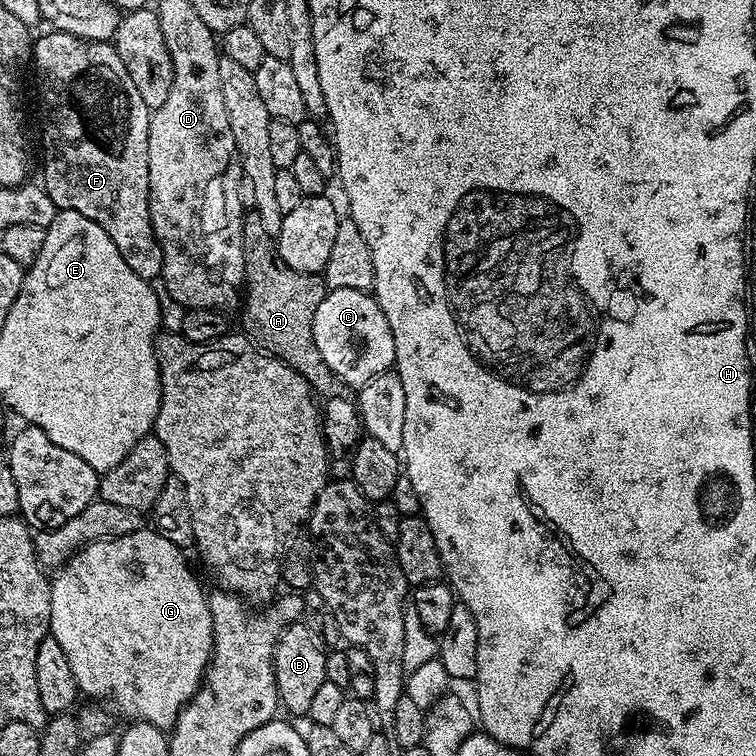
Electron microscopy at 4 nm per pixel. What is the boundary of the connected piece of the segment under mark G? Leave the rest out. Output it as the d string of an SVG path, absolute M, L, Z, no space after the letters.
M145 526L136 532L125 536L118 536L110 540L95 540L76 552L62 567L51 577L52 592L50 593L50 635L62 646L66 654L66 662L70 662L70 670L74 670L74 682L81 693L84 692L88 698L95 698L97 701L107 701L107 696L116 703L115 711L121 717L129 716L129 721L135 722L145 720L155 728L171 729L175 724L180 709L188 703L190 697L200 688L204 682L204 669L207 668L212 657L212 615L206 595L206 588L200 585L198 577L192 573L188 565L185 553L174 542L162 538L151 527Z

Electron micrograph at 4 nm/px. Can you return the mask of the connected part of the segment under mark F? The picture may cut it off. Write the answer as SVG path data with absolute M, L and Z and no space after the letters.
M46 31L45 36L36 36L32 45L31 67L36 68L36 96L40 99L40 112L44 115L44 121L40 124L40 140L44 143L44 180L42 187L49 198L54 202L57 210L74 210L82 214L82 218L90 218L90 222L98 222L106 234L110 234L110 242L118 246L118 254L126 258L126 266L138 274L138 278L152 282L160 276L162 270L162 246L154 234L154 226L150 218L150 206L148 205L148 122L150 119L149 101L138 94L138 86L134 86L134 78L130 78L125 57L119 56L111 47L111 43L84 40L74 34Z

